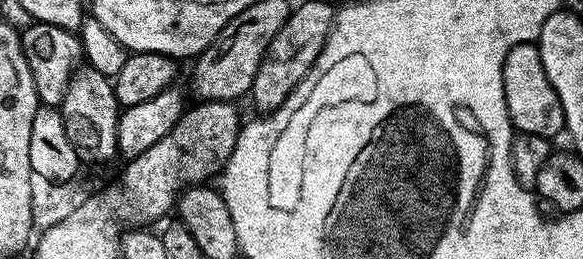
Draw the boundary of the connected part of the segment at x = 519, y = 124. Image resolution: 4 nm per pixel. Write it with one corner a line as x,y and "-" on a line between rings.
536,43
516,44
507,50
507,58
503,62
503,94
507,98
509,120
517,132
550,138
565,132
563,106
559,102
559,94
555,94
555,86
551,86
547,78
547,70
543,70
543,58

